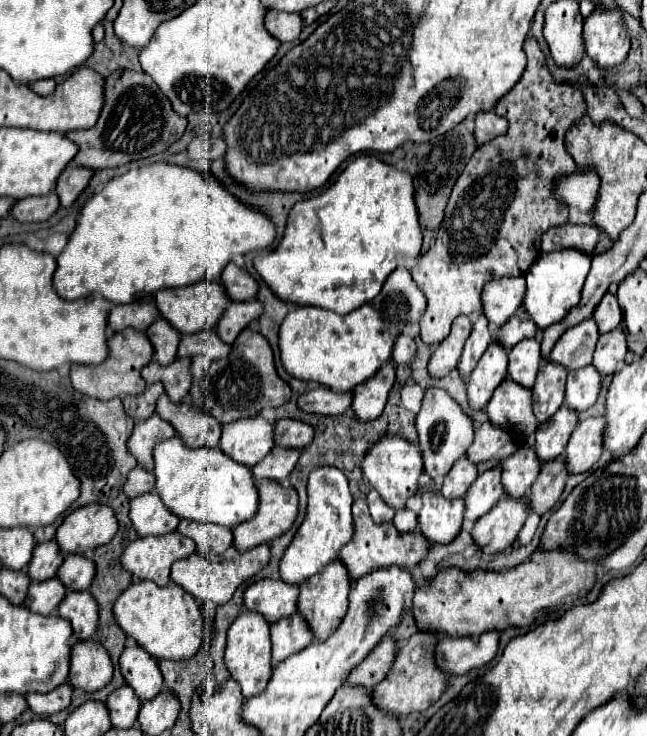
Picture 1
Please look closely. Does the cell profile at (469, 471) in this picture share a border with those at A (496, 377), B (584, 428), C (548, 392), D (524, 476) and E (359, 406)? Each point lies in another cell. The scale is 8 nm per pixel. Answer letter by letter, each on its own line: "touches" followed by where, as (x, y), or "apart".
A: apart
B: apart
C: apart
D: apart
E: apart

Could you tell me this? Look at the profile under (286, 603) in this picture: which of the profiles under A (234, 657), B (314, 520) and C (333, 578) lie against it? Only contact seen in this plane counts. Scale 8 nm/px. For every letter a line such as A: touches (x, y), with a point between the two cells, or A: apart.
A: touches (258, 615)
B: touches (286, 582)
C: touches (296, 598)

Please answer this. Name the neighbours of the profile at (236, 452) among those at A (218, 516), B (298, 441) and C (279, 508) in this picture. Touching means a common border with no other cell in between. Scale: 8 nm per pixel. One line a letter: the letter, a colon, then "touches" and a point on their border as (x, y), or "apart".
A: touches (233, 459)
B: touches (272, 432)
C: apart

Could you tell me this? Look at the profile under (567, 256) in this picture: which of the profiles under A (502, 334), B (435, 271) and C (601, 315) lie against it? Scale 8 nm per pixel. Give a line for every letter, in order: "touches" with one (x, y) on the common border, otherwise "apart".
A: touches (533, 323)
B: touches (532, 264)
C: apart

